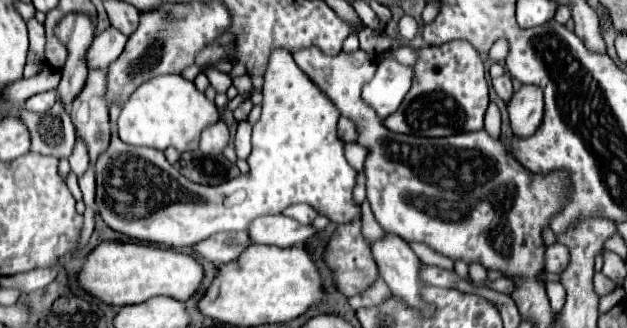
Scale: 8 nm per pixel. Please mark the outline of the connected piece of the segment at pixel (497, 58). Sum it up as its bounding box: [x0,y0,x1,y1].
[488,40,508,62]

